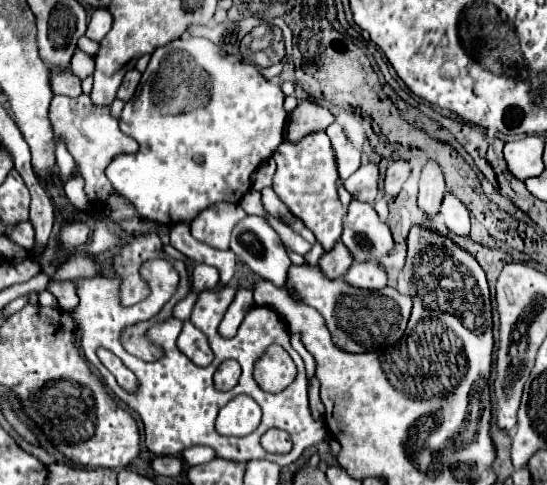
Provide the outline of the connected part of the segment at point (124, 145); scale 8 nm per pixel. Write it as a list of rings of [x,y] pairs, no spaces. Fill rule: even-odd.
[[[55,95],[49,107],[49,119],[55,127],[55,139],[61,137],[67,139],[67,149],[71,151],[73,159],[77,161],[79,173],[85,179],[87,195],[93,203],[99,203],[101,207],[107,203],[107,195],[113,191],[109,179],[105,177],[105,167],[111,163],[111,159],[119,153],[137,153],[139,145],[129,135],[123,135],[119,129],[119,123],[115,117],[111,117],[109,107],[95,107],[91,103],[89,95],[79,95],[77,99]]]

